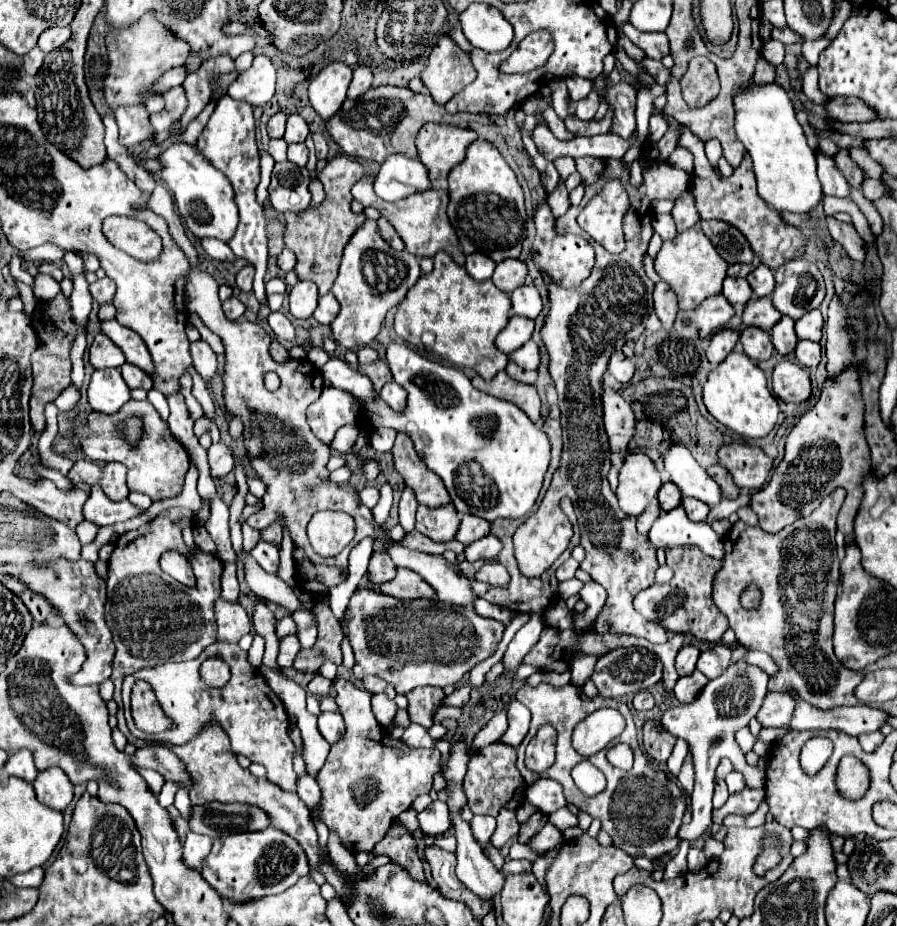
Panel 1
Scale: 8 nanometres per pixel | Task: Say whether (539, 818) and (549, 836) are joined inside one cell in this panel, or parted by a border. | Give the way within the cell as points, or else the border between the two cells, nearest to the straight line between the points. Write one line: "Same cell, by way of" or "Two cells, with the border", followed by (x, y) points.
Two cells, with the border (528, 845), (528, 843), (543, 829), (543, 826), (545, 826), (545, 824), (548, 822)

